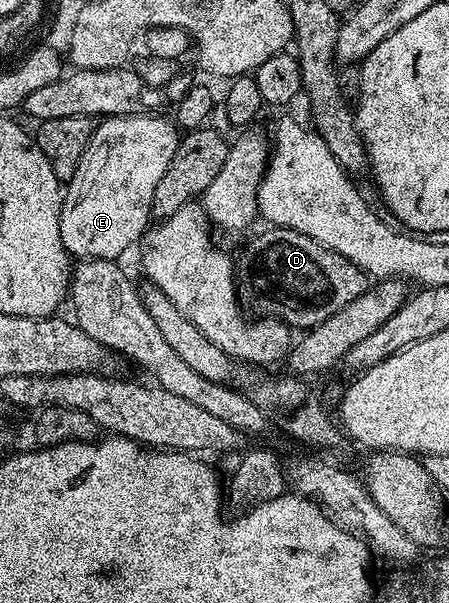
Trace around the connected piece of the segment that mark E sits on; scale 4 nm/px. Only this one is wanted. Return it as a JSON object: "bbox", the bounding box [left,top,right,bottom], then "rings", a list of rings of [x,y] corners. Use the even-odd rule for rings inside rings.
{"bbox":[61,113,181,260],"rings":[[[163,113],[145,115],[113,115],[104,118],[96,126],[91,135],[89,145],[85,145],[85,153],[81,153],[81,161],[71,179],[66,180],[63,191],[63,208],[61,209],[61,241],[65,245],[68,256],[76,260],[110,259],[118,260],[122,251],[142,240],[151,218],[151,202],[153,192],[161,177],[165,177],[165,169],[169,169],[169,161],[173,161],[173,153],[177,153],[181,131],[172,120],[167,120]]]}

